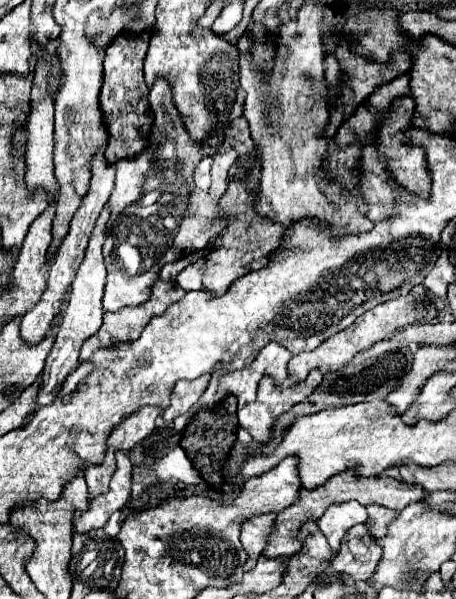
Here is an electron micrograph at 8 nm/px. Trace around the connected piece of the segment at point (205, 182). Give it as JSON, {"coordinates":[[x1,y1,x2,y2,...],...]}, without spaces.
{"coordinates":[[201,159,201,163,197,165,193,180,197,186,202,191,209,191,211,185,211,163,213,159]]}

